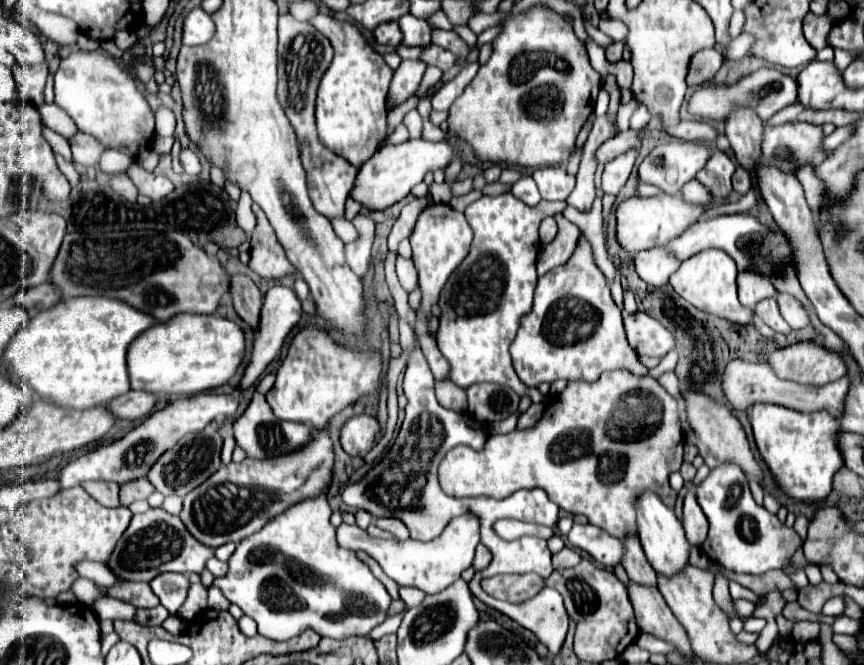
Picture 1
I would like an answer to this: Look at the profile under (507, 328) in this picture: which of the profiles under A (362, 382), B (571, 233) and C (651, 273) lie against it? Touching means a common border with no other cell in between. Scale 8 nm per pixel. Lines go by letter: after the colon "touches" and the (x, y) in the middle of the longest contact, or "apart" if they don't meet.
A: apart
B: touches (536, 261)
C: apart

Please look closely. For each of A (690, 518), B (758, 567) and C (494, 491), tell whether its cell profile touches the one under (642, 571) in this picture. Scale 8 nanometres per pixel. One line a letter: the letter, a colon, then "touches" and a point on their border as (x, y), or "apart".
A: apart
B: apart
C: touches (627, 533)

